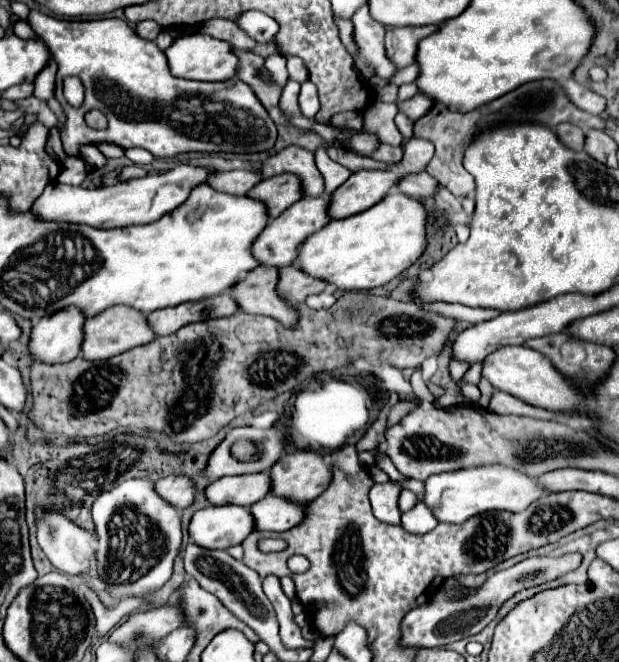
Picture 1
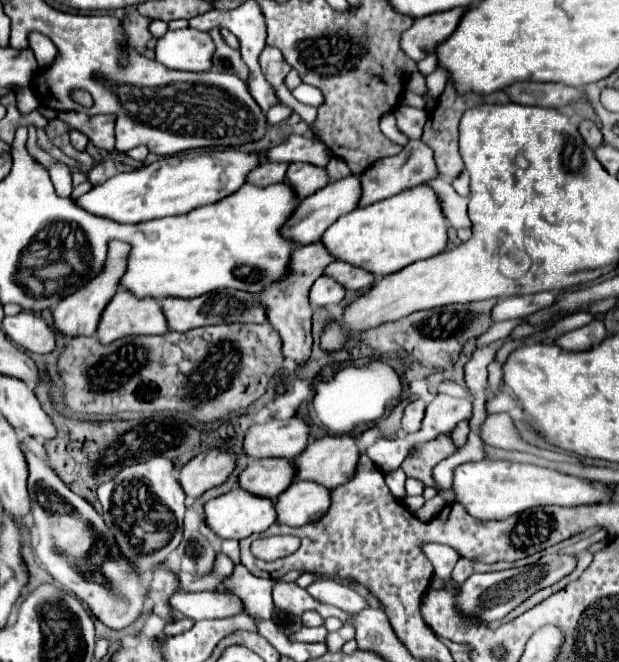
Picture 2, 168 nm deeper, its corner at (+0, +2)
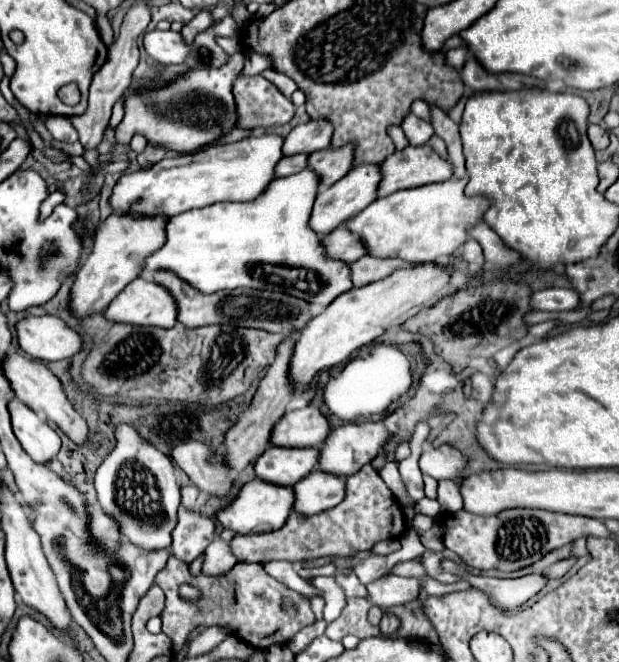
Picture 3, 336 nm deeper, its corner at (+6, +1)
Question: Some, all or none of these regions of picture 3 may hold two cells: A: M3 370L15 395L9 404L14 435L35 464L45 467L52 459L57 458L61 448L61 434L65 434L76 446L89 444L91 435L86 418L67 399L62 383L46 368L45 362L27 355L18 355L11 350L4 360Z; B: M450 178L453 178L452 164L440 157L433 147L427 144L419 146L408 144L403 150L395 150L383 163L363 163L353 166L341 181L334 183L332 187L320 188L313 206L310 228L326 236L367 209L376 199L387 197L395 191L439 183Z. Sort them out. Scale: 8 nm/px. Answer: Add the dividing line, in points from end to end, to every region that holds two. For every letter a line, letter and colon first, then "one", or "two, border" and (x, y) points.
A: two, border (15, 398), (44, 417), (60, 434)
B: two, border (379, 164), (381, 178), (376, 192), (379, 197)

